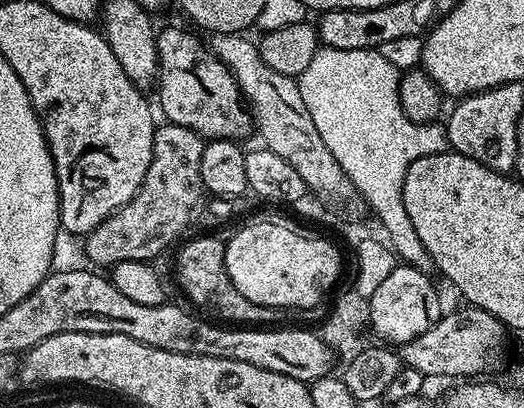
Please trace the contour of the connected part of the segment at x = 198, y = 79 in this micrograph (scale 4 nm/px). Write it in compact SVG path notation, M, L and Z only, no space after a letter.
M161 28L157 33L157 78L155 93L161 103L161 112L166 121L190 128L202 138L209 140L244 141L244 136L254 131L252 115L243 99L237 79L229 65L220 60L204 39L192 36L181 28Z

